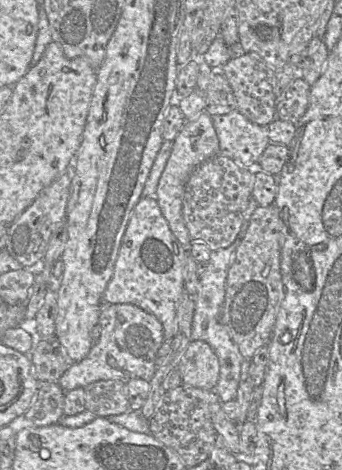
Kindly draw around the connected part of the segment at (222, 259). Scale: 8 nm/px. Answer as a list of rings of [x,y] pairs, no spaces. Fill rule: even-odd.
[[[240,230],[235,241],[229,247],[211,251],[210,258],[207,262],[207,269],[198,281],[198,290],[195,297],[191,339],[207,342],[218,357],[220,371],[214,391],[222,403],[236,399],[241,365],[245,359],[241,355],[237,344],[229,335],[226,327],[220,322],[228,271],[233,260],[233,254],[244,238],[245,233],[244,230]]]

